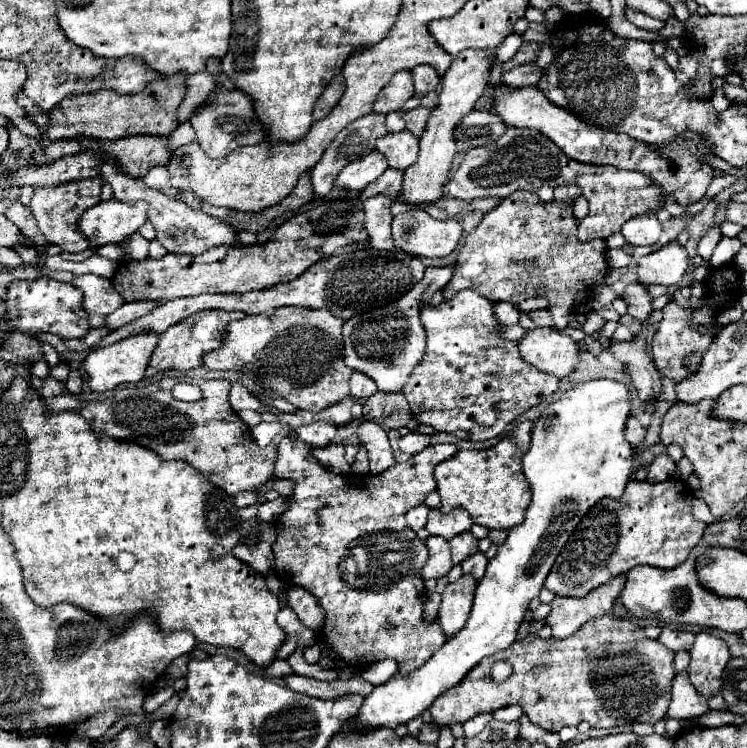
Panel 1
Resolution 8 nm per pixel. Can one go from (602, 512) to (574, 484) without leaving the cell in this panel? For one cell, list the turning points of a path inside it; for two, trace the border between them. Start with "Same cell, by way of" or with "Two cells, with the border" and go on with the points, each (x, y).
Two cells, with the border (562, 549), (568, 543), (578, 524), (598, 502), (605, 499), (619, 500), (626, 489), (627, 483), (633, 479)

